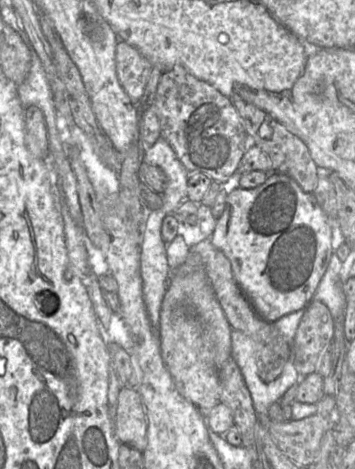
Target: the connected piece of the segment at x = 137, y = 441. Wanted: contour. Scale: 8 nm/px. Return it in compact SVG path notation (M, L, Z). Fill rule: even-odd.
M122 387L116 405L115 433L121 445L142 451L147 444L147 418L136 388Z

